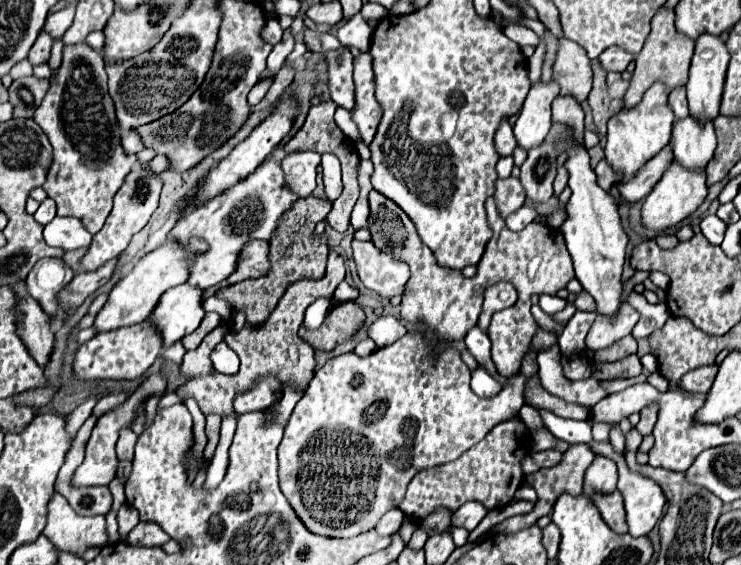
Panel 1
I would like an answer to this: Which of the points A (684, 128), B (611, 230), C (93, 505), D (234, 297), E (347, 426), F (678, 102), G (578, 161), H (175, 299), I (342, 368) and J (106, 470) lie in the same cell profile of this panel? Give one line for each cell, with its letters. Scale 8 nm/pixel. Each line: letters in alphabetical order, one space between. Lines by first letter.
A
B G
C
D
E I
F
H
J

